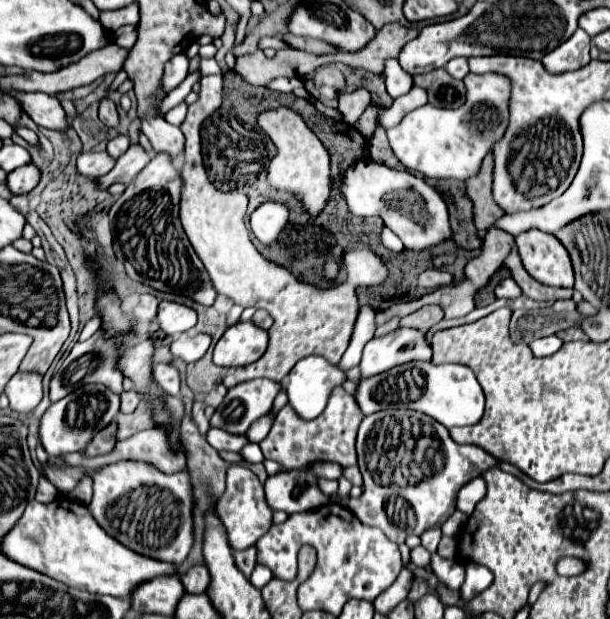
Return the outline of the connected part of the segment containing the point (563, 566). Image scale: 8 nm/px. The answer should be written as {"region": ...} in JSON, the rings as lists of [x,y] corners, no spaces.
{"region":[[[567,556],[567,558],[561,558],[557,562],[557,574],[559,576],[579,576],[585,572],[585,568],[587,568],[587,564],[581,558]]]}

